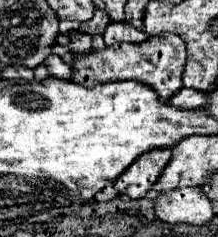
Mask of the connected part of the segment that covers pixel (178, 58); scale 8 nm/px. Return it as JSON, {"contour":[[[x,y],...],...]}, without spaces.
{"contour":[[[162,33],[150,37],[142,43],[116,43],[98,51],[88,51],[84,55],[72,55],[72,81],[92,87],[96,83],[134,79],[152,87],[160,101],[166,103],[174,93],[182,89],[182,71],[186,61],[186,45],[176,33]]]}

